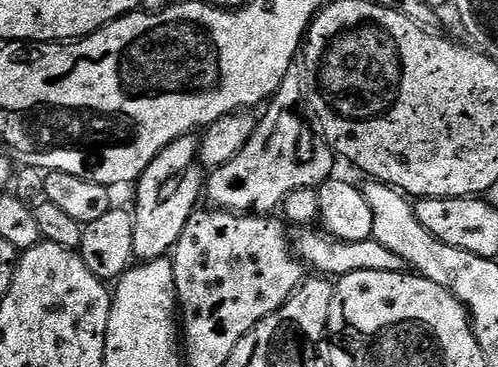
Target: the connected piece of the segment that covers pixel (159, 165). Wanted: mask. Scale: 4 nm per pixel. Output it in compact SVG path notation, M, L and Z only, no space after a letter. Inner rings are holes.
M195 135L180 136L156 155L154 162L146 166L134 185L136 208L132 212L134 222L134 257L137 261L162 260L175 249L186 222L197 211L206 188L206 172L198 159L198 140Z

